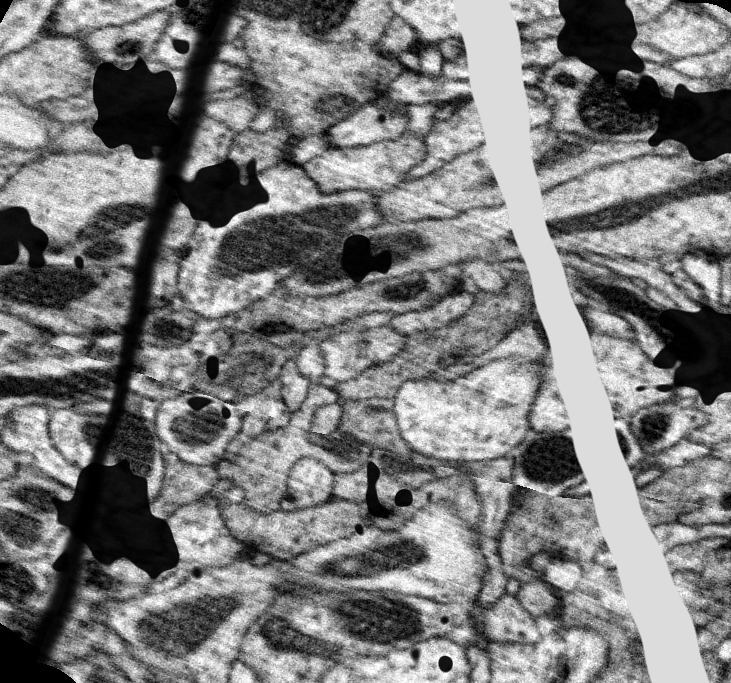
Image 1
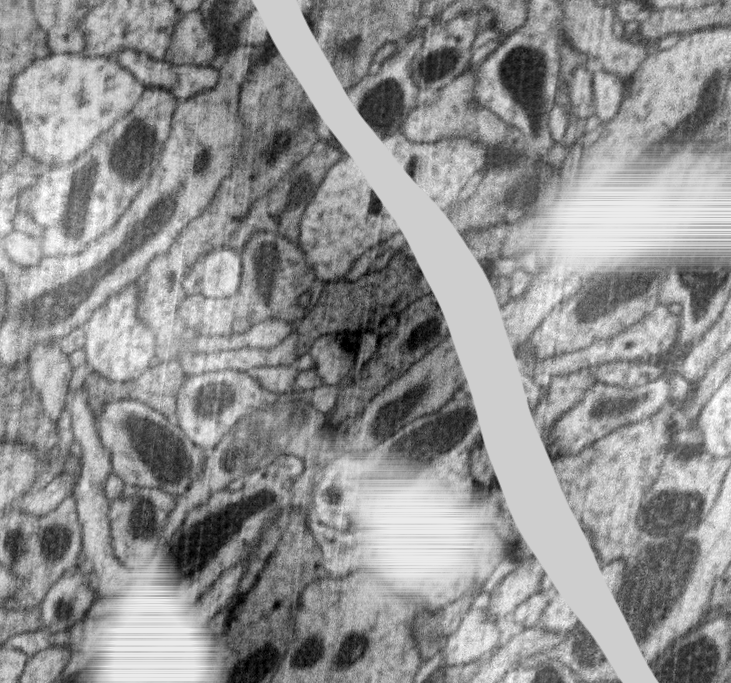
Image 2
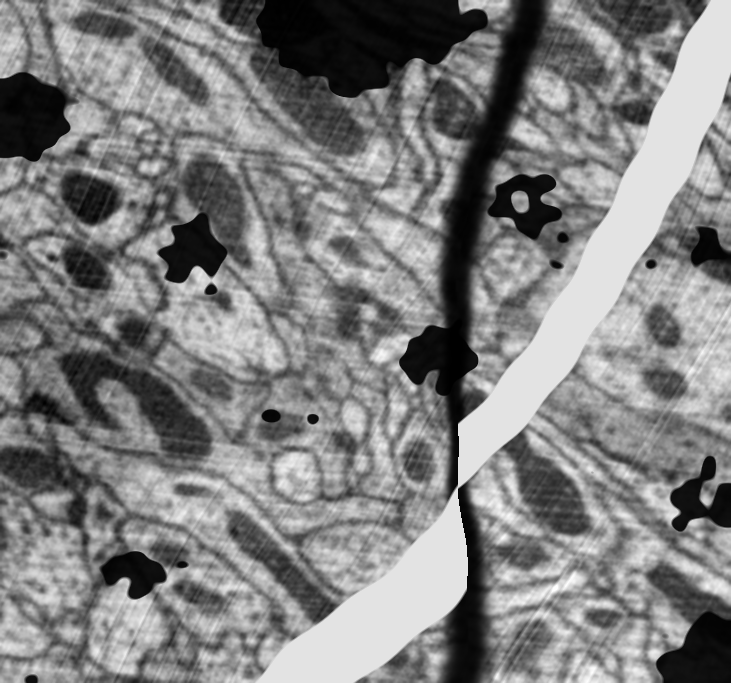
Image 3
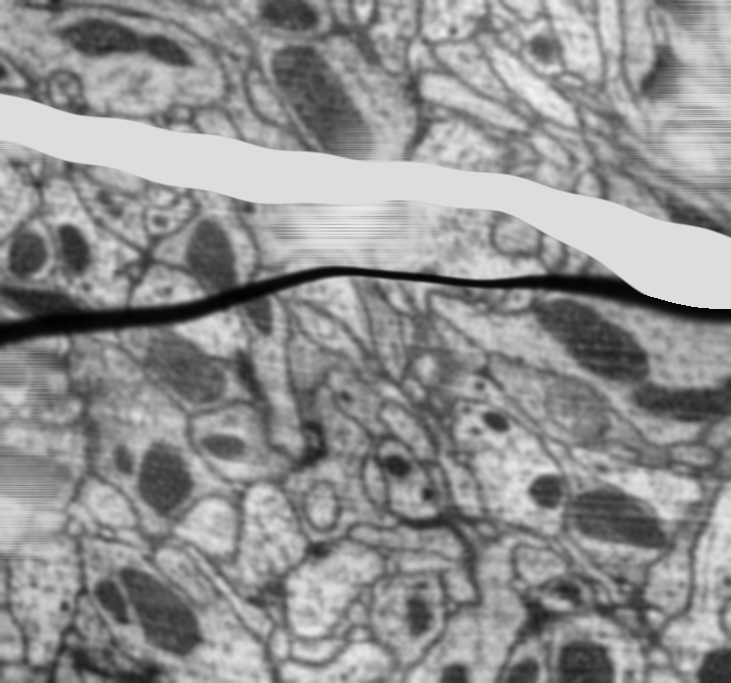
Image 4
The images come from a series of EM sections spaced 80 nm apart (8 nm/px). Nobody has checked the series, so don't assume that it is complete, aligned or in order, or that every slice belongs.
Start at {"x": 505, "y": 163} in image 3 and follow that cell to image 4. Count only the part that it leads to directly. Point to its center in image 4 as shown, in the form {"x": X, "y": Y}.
{"x": 516, "y": 234}

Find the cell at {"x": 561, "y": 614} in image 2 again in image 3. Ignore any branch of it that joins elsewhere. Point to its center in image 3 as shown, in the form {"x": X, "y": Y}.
{"x": 551, "y": 89}

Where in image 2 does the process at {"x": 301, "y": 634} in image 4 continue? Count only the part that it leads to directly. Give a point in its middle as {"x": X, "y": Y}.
{"x": 119, "y": 347}

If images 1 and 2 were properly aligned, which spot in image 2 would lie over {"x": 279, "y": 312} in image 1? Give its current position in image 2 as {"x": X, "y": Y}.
{"x": 341, "y": 429}

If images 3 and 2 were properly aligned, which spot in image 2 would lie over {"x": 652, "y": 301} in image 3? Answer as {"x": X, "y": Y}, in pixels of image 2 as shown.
{"x": 387, "y": 634}

